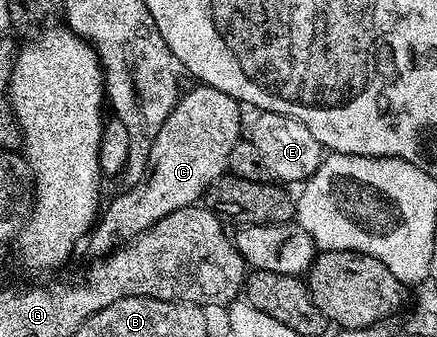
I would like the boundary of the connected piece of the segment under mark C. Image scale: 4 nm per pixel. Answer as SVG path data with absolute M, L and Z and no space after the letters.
M200 84L194 85L194 90L189 90L178 97L173 105L173 111L163 120L159 128L159 136L155 136L155 144L151 144L151 156L147 160L145 174L139 184L125 188L122 194L117 194L108 202L100 213L94 227L87 235L89 250L94 259L103 258L106 254L113 253L118 246L126 240L139 236L147 228L151 228L163 216L171 216L171 212L179 212L179 208L187 208L200 203L205 197L211 184L215 180L226 177L231 166L233 149L242 137L241 110L242 103L235 101L227 92L219 92L219 88L211 88Z

